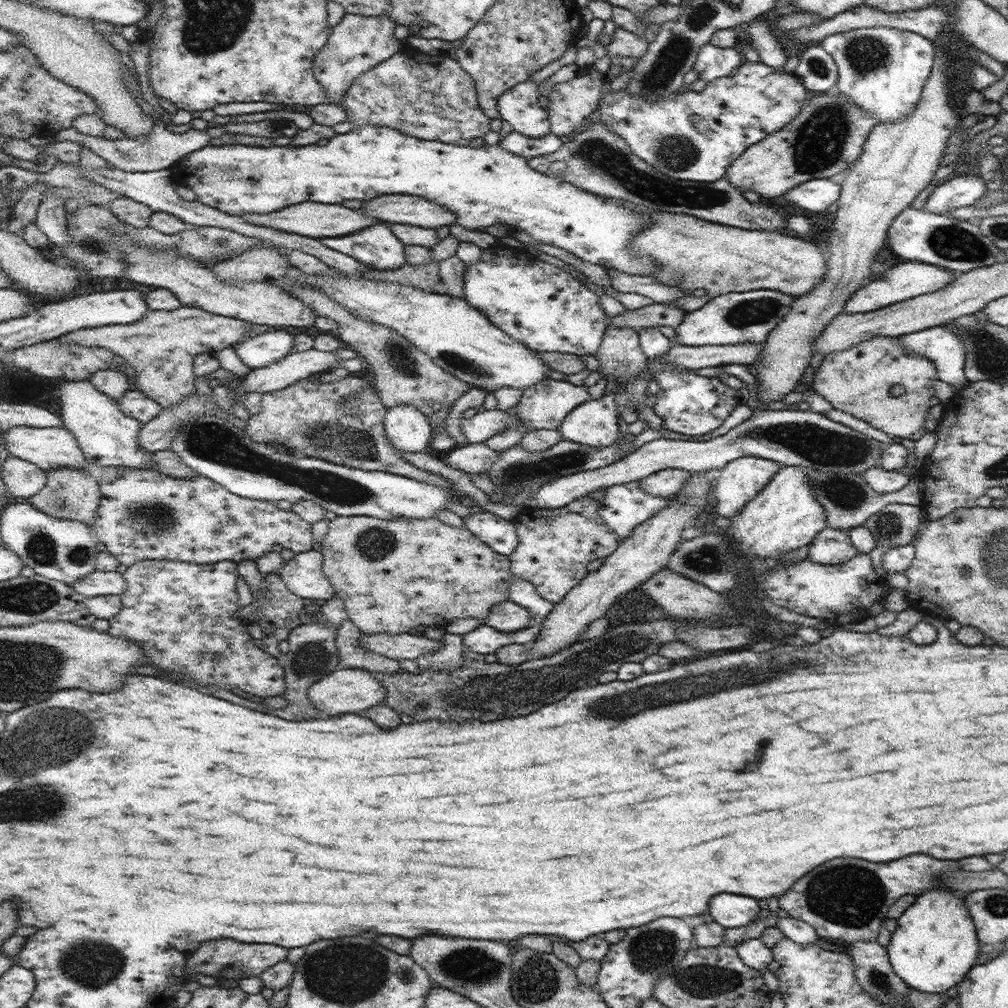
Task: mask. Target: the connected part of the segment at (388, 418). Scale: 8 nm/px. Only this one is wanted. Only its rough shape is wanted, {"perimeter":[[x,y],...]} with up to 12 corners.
{"perimeter":[[411,404],[387,408],[383,424],[399,452],[427,452],[429,418]]}

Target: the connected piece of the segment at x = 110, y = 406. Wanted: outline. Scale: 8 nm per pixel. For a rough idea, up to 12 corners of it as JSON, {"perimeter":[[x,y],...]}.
{"perimeter":[[89,382],[59,390],[89,464],[157,470],[143,422]]}

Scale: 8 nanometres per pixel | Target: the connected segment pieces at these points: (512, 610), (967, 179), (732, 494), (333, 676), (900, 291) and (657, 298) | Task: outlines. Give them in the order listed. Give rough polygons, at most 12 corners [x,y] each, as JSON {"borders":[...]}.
{"borders":[[[495,604],[485,624],[517,632],[531,624],[527,608]],[[979,176],[935,186],[925,210],[945,216],[987,194]],[[743,456],[713,482],[717,516],[733,518],[781,470]],[[337,668],[307,692],[317,712],[359,714],[385,702],[379,678]],[[905,262],[873,276],[843,314],[871,312],[941,290],[957,274]],[[607,270],[615,292],[639,294],[653,304],[685,296],[653,276]]]}

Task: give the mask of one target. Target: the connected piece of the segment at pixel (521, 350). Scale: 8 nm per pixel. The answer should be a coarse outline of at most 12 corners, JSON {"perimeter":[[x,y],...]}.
{"perimeter":[[285,276],[383,324],[447,374],[525,388],[551,370],[465,300],[367,278]]}

